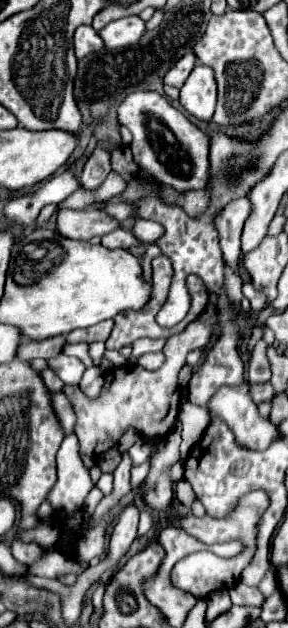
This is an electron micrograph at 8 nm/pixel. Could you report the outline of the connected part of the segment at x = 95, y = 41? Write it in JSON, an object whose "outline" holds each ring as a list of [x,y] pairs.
{"outline":[[[79,26],[75,30],[75,54],[77,58],[87,56],[89,52],[97,52],[103,48],[103,42],[99,40],[99,34],[93,30],[93,26]]]}

